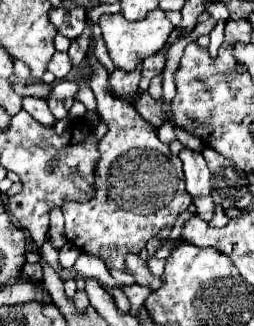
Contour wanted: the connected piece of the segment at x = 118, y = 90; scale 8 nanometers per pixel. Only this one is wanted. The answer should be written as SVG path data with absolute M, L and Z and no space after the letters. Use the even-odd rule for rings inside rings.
M138 63L136 69L132 69L132 71L116 69L116 71L110 75L112 94L117 97L134 95L138 91L140 75L142 75L142 63Z

